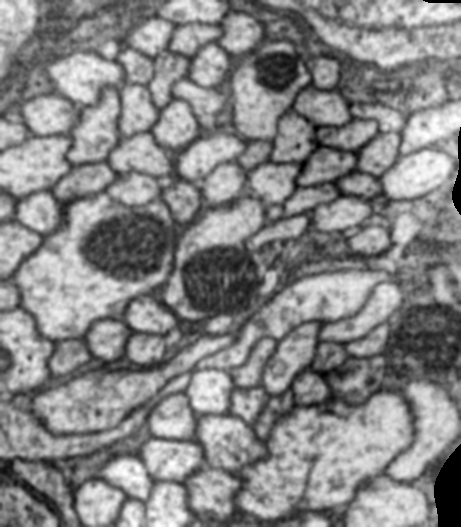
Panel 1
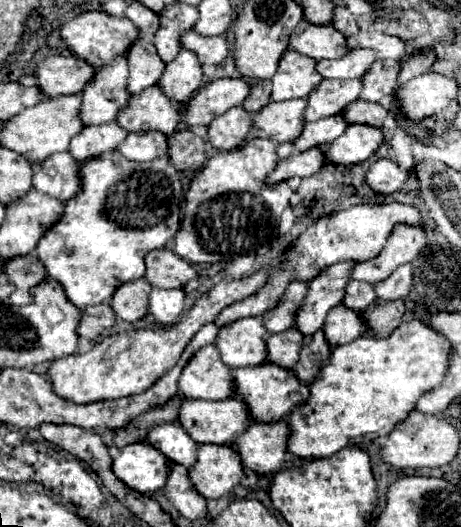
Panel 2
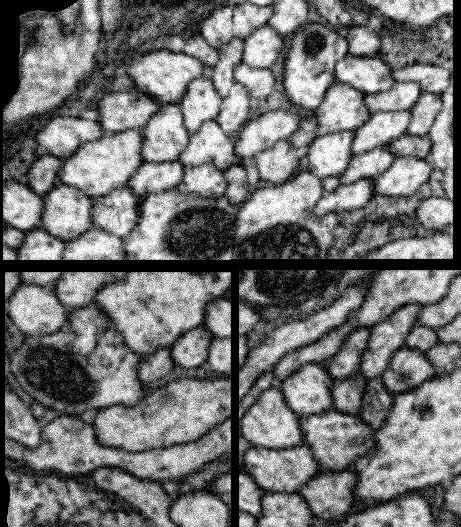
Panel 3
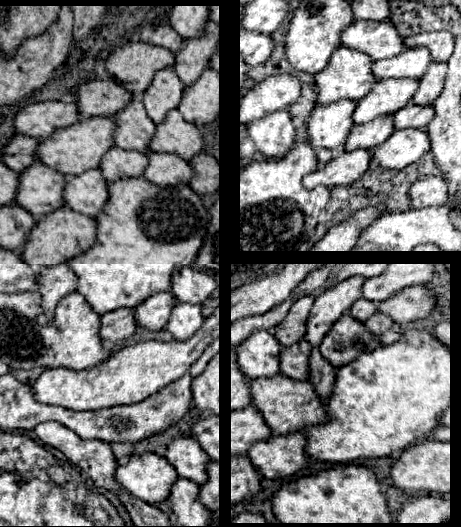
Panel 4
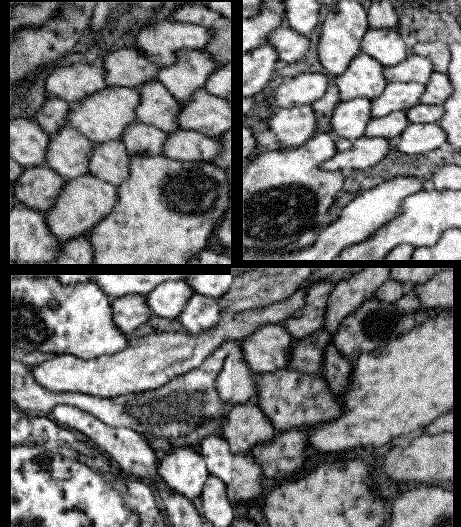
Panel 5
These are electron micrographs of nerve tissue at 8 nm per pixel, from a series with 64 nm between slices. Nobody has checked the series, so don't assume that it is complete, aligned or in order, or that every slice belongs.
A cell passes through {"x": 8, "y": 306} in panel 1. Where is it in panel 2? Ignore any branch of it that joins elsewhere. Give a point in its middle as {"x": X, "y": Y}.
{"x": 27, "y": 272}

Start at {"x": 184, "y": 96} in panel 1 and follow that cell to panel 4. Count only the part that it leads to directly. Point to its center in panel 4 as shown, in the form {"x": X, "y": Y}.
{"x": 257, "y": 48}

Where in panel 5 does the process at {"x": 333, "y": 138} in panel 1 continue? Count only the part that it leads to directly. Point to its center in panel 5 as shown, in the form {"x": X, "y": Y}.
{"x": 417, "y": 69}

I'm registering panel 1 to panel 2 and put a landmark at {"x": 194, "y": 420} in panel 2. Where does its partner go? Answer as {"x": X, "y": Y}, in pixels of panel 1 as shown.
{"x": 161, "y": 459}

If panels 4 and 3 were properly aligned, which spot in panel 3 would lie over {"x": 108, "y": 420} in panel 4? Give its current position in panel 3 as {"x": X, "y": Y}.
{"x": 163, "y": 461}

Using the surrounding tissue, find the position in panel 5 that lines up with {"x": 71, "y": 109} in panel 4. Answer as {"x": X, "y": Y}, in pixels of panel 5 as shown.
{"x": 92, "y": 74}

